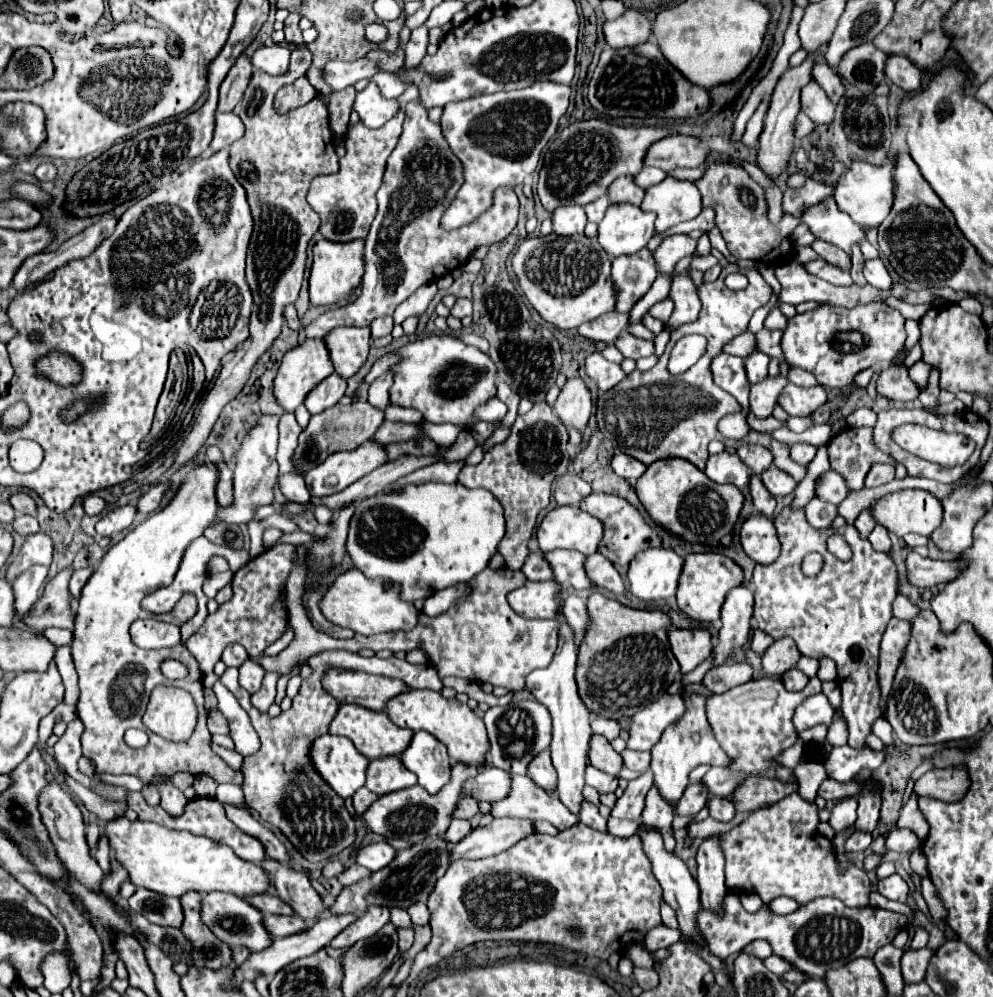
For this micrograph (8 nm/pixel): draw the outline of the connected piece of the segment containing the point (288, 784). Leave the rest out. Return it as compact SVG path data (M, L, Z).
M321 652L315 658L309 658L309 666L313 668L313 674L303 680L303 686L299 694L293 698L293 706L287 712L281 712L279 718L271 720L267 714L253 712L249 704L249 692L239 686L237 682L237 668L227 668L221 676L221 682L237 696L239 704L249 712L251 724L255 732L261 738L261 748L257 754L247 756L243 762L243 794L245 804L255 810L265 822L271 826L277 826L287 840L301 852L301 856L309 862L325 862L335 856L339 856L345 848L353 846L357 832L355 832L355 820L345 808L345 802L341 796L325 784L321 774L313 768L311 760L311 746L313 740L321 734L327 734L331 720L335 718L339 710L339 702L325 694L325 688L321 684L321 678L331 668L345 668L345 670L359 670L359 672L371 672L371 674L387 674L389 678L403 680L409 688L427 688L427 690L441 690L443 684L439 680L437 670L431 664L409 664L407 660L399 660L395 656L381 660L377 656L363 658L353 652Z

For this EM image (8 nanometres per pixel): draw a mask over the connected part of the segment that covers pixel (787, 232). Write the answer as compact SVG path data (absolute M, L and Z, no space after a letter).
M707 160L705 172L699 180L695 180L695 186L701 192L703 206L711 206L715 210L715 226L721 230L727 242L727 250L735 258L775 264L791 256L791 232L801 222L793 220L793 216L783 216L783 220L773 226L767 220L765 190L745 172L743 166L739 166L737 162Z

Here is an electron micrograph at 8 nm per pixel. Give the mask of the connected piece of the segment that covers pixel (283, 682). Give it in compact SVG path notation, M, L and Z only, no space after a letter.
M295 668L293 670L293 674L289 674L289 676L281 676L277 682L277 693L275 697L275 703L280 705L283 698L286 696L286 687L287 687L287 680L291 678L291 676L295 676L295 674L299 674L299 670L301 668Z

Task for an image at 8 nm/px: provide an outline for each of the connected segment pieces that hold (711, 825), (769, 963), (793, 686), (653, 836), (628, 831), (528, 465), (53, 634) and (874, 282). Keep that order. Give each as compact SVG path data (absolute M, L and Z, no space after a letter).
M753 812L736 814L735 818L728 823L717 822L717 820L713 820L713 818L707 818L707 820L703 820L703 822L697 822L697 824L687 826L687 836L689 836L689 838L705 838L705 836L711 836L713 832L721 832L721 830L729 832L729 830L743 822L743 820L751 814L753 814Z
M771 954L767 960L763 960L763 964L765 964L773 974L777 974L777 976L785 974L787 970L791 970L791 964L787 964L785 960L781 960L781 958L775 956L775 954Z
M793 668L793 670L785 672L785 676L783 676L781 680L783 680L785 688L787 688L787 690L793 690L793 692L803 690L803 688L807 686L807 682L809 682L809 678L807 678L801 670L797 670L797 668Z
M639 830L639 836L641 836L641 840L645 844L645 852L647 852L647 856L649 856L651 864L653 864L653 874L655 874L655 878L659 880L659 884L663 888L663 900L677 912L677 922L679 922L679 930L681 930L683 938L689 944L707 946L701 930L697 928L697 914L701 912L701 900L699 900L699 886L697 886L697 882L689 874L689 870L683 864L683 860L677 858L673 852L667 852L663 848L663 838L661 838L659 832Z
M609 818L607 820L607 832L609 834L613 834L613 836L631 836L631 834L635 834L637 832L637 828L639 828L639 820L617 820L617 818Z
M545 402L535 404L525 416L517 416L511 434L507 436L505 442L495 444L485 458L477 464L477 466L463 466L459 472L457 482L463 484L465 488L483 488L489 490L503 506L505 516L507 516L507 534L499 544L499 554L505 558L507 568L509 570L521 570L527 556L529 556L529 540L533 536L535 530L535 522L537 522L537 514L549 504L551 498L551 486L553 486L553 478L563 476L569 464L569 454L567 454L567 428L565 424L561 424L561 420L557 422L557 416L553 416L551 406L547 406Z
M48 628L45 630L45 636L47 636L53 644L63 646L63 644L71 644L71 636L73 636L73 632L69 629Z
M881 258L865 260L865 264L863 264L863 276L875 288L881 288L881 290L891 288L891 276L889 276L889 272L887 272L887 268L885 268L885 264L883 264Z

